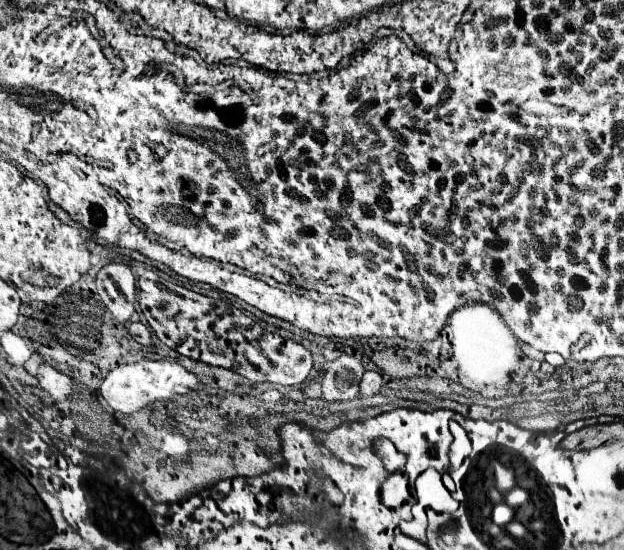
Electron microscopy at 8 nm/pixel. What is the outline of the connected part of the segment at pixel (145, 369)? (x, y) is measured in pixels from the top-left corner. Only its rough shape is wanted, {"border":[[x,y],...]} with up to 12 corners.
{"border":[[120,365],[100,387],[106,403],[132,415],[176,395],[204,391],[182,365]]}

